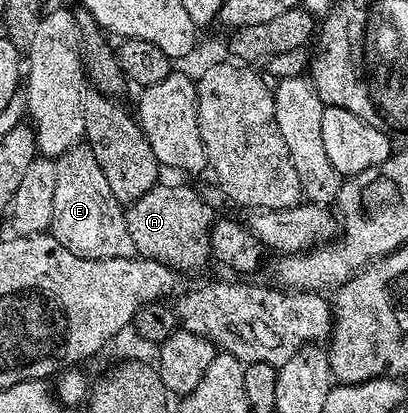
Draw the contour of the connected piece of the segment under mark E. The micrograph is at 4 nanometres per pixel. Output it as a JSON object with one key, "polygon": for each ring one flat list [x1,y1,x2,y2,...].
{"polygon":[[84,144,55,159,56,189,50,233,70,252,84,259,132,258,137,255,128,232,125,209,112,194,95,154]]}

